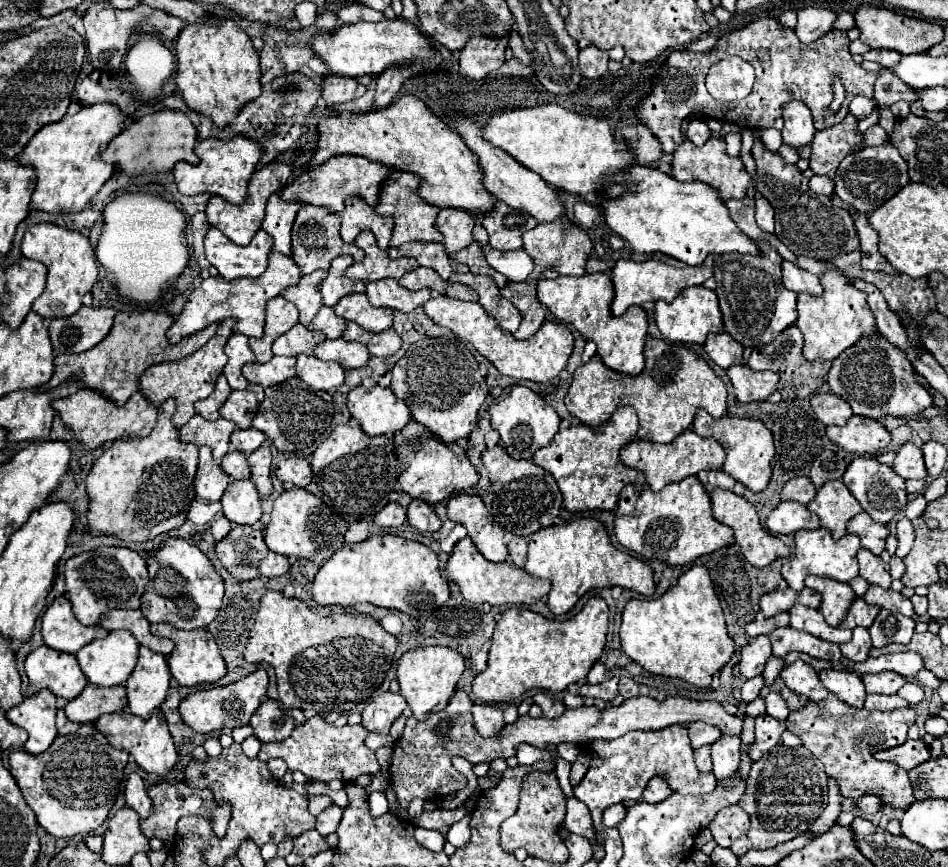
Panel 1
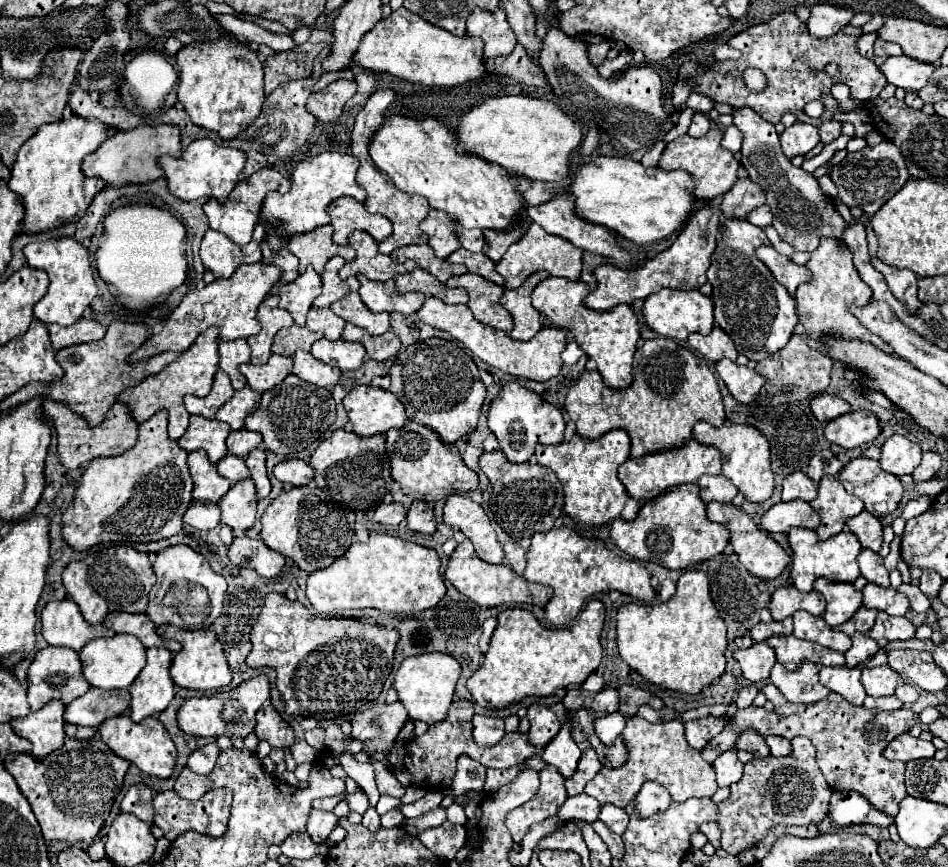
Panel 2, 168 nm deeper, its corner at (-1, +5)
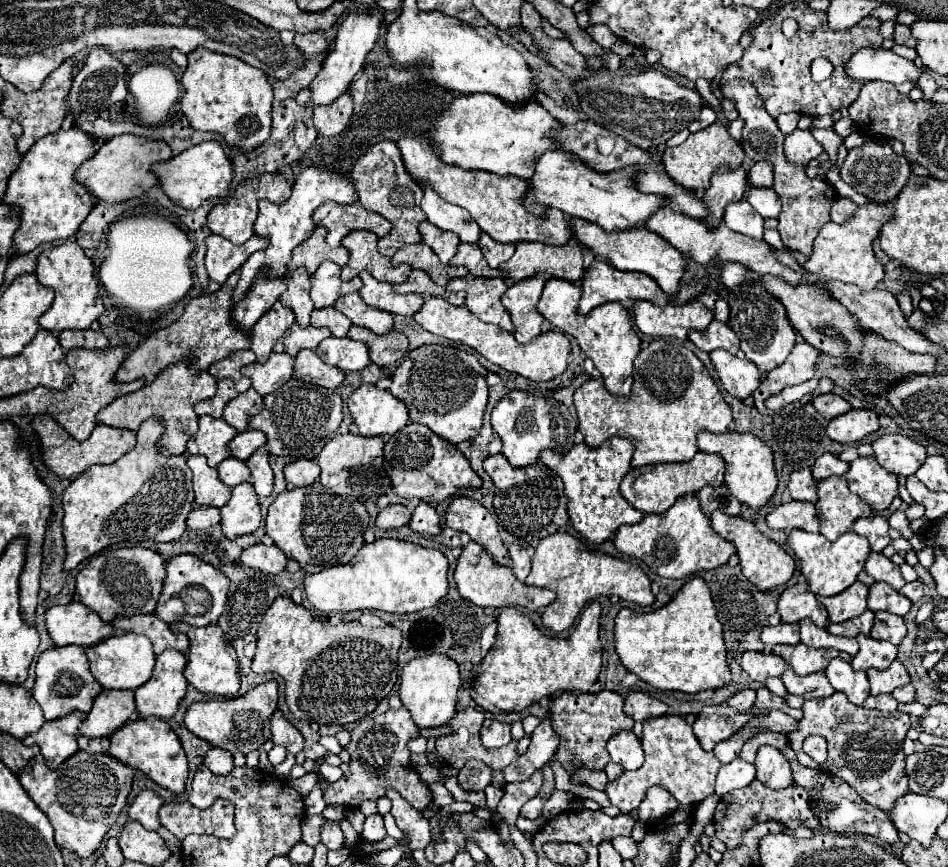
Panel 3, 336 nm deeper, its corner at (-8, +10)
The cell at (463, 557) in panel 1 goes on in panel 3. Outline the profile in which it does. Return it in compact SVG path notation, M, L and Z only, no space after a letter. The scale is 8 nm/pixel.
M470 541L462 555L458 557L458 565L454 571L456 589L462 599L478 605L478 607L526 607L530 611L536 611L540 607L548 607L554 601L554 593L546 591L542 587L530 587L522 581L518 581L510 567L496 565L492 557L474 541Z

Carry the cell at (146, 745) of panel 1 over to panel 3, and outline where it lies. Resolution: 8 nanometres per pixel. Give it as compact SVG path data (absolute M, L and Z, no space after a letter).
M148 717L124 725L124 729L116 731L110 739L110 755L132 769L140 769L146 777L150 777L160 787L172 791L174 795L180 795L186 789L186 777L188 777L186 755L178 735L168 727L166 721Z

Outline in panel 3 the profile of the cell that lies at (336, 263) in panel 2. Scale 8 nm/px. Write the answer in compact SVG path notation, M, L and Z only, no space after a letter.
M324 261L316 273L310 277L312 279L312 301L316 305L316 309L324 309L324 307L332 307L336 303L336 299L340 299L342 295L350 293L350 291L358 291L362 281L356 277L350 283L344 283L340 279L340 271L342 267L338 267L332 261Z

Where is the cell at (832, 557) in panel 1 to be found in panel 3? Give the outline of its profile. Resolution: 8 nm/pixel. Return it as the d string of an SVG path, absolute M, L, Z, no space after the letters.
M796 529L788 535L788 547L792 549L794 557L800 561L800 569L802 569L802 575L808 579L810 591L822 597L832 597L848 589L856 581L856 575L864 569L866 559L870 555L868 541L864 541L860 535L852 531L840 535L834 543L830 543L820 533L804 533Z

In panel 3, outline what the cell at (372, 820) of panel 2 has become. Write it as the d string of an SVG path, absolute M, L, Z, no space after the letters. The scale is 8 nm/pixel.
M376 813L376 815L370 815L366 817L366 823L364 823L364 831L362 831L362 839L364 841L382 841L386 837L386 829L384 829L384 821L382 821L382 815Z

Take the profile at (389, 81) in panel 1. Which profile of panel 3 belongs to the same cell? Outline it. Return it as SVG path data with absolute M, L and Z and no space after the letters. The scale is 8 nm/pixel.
M384 141L380 145L374 145L366 155L362 155L354 163L350 177L352 177L354 189L358 193L358 203L368 211L380 213L382 217L386 217L392 223L392 233L388 233L384 239L378 241L378 251L384 257L392 257L406 243L420 243L418 223L426 219L424 211L420 209L422 189L404 169L402 153L394 143Z

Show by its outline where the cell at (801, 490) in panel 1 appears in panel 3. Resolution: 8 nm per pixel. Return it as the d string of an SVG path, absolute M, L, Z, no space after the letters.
M804 467L804 469L800 469L800 471L790 475L788 491L790 491L792 499L796 499L796 501L810 501L810 503L818 501L816 481L814 481L814 477L812 477L808 467Z

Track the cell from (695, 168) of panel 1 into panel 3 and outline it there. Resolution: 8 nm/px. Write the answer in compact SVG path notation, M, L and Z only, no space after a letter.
M716 121L712 123L708 129L702 129L694 135L690 135L682 145L666 149L662 155L662 163L666 167L666 173L680 185L684 185L686 189L694 189L694 191L702 191L708 187L710 183L710 175L716 167L728 163L732 167L738 167L744 161L744 151L742 147L732 141L728 129L724 123Z

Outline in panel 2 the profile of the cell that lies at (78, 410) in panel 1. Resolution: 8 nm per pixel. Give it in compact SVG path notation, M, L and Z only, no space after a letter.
M51 398L43 400L43 412L51 416L55 422L55 428L59 432L59 444L57 444L59 460L69 470L79 468L81 464L91 462L93 458L99 458L99 456L117 456L129 450L139 438L139 424L135 422L133 416L129 416L129 406L125 402L117 402L99 426L89 426L89 422L83 416L75 414L67 404L53 402Z

